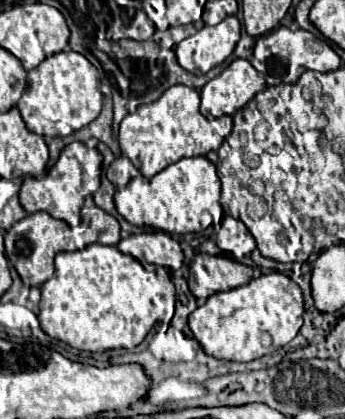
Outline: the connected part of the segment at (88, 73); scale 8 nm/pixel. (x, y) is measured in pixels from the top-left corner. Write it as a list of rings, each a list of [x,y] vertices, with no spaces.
[[[61,51],[27,73],[27,89],[17,103],[17,109],[29,131],[49,137],[67,137],[89,125],[101,113],[101,105],[103,95],[97,69],[81,53]]]

